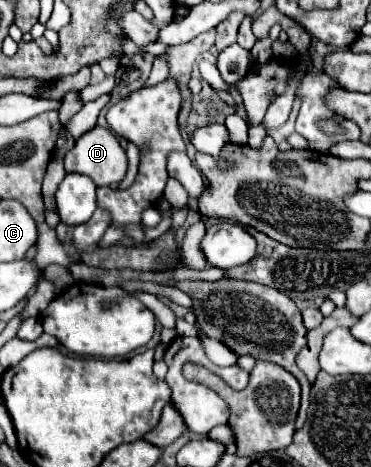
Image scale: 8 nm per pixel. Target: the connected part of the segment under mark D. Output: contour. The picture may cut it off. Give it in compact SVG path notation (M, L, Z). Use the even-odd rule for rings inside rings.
M95 126L65 154L65 170L87 174L97 186L115 186L125 178L127 154L109 128Z

